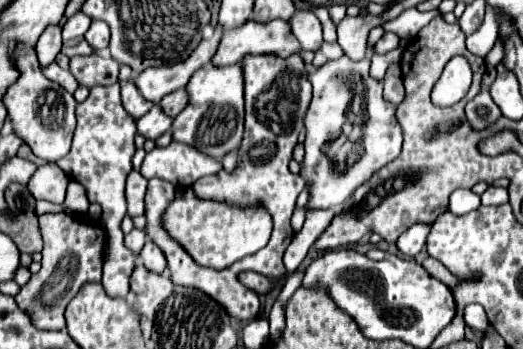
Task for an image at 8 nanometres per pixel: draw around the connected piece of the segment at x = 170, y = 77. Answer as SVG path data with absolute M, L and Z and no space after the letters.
M218 24L214 28L212 38L202 40L198 44L198 48L182 64L162 66L162 68L148 68L142 74L134 76L132 82L136 84L136 88L140 90L140 94L146 100L158 104L166 94L184 88L198 68L212 62L212 56L216 52L218 44L220 44L220 38L222 38L222 26Z

